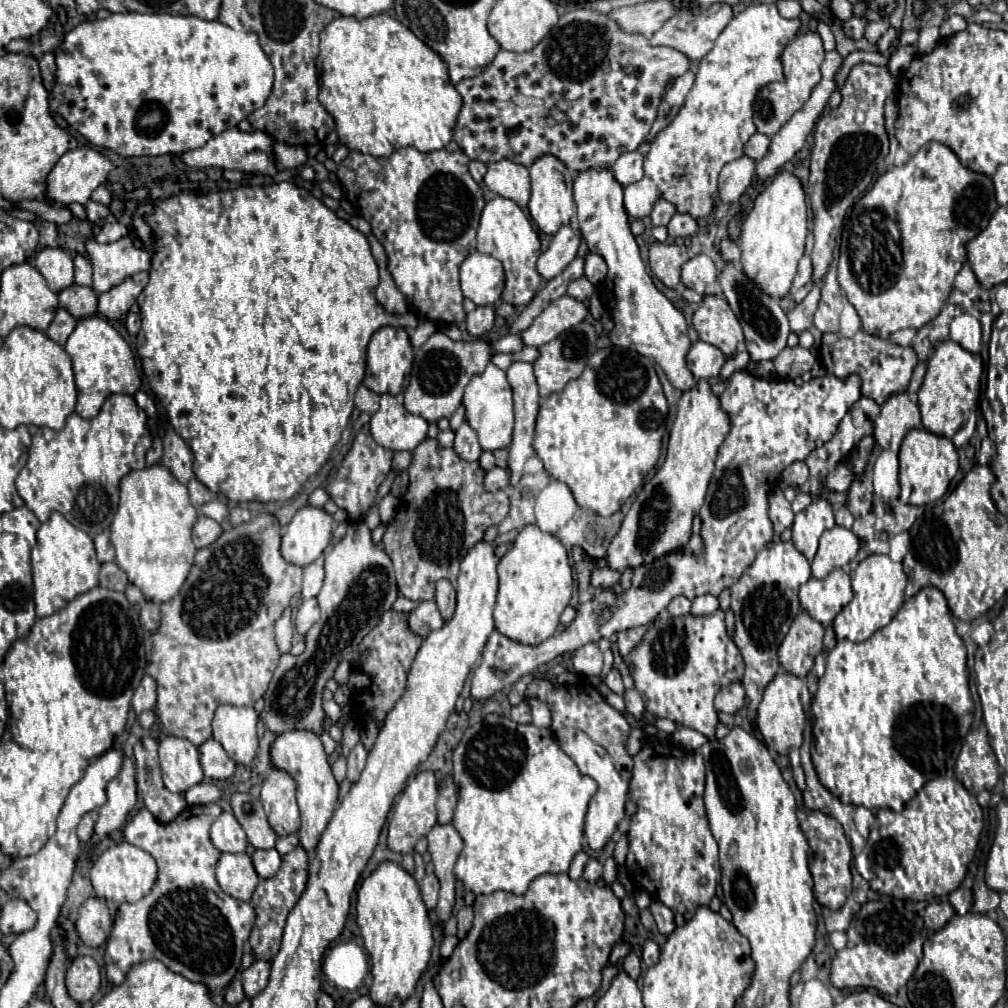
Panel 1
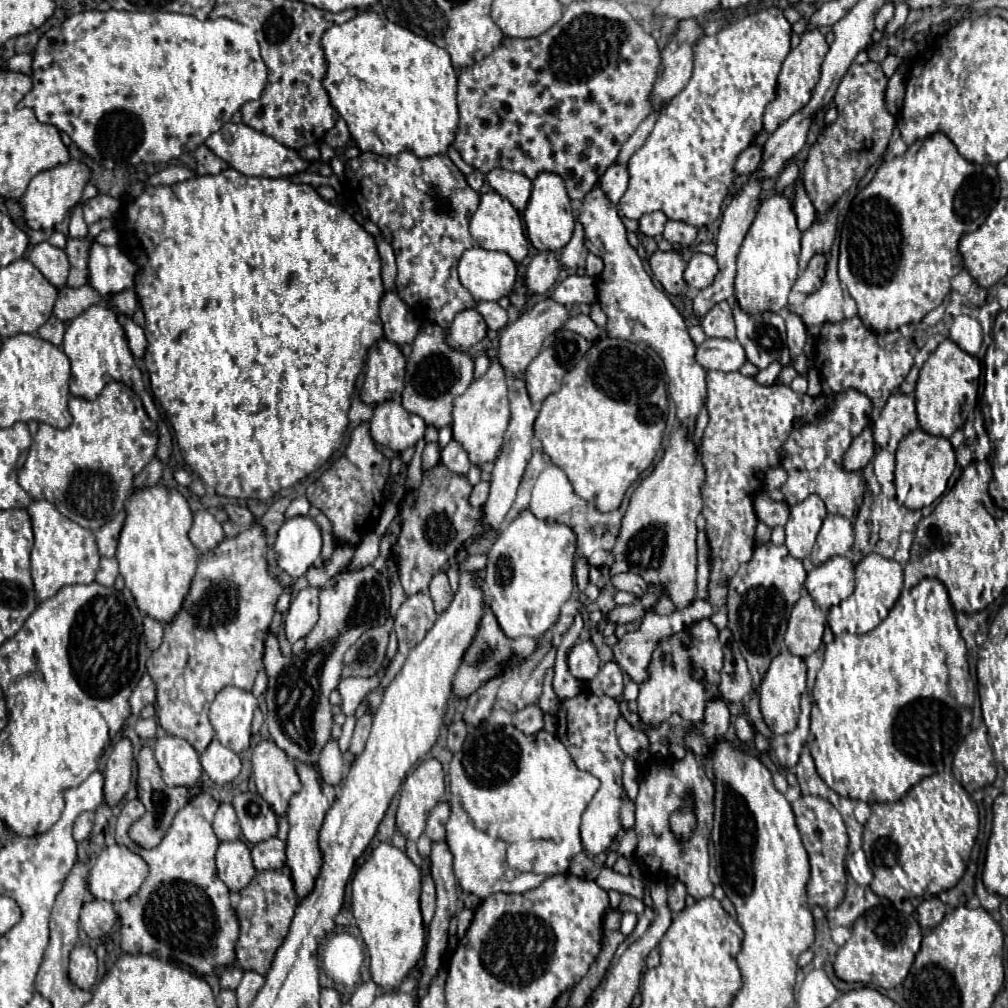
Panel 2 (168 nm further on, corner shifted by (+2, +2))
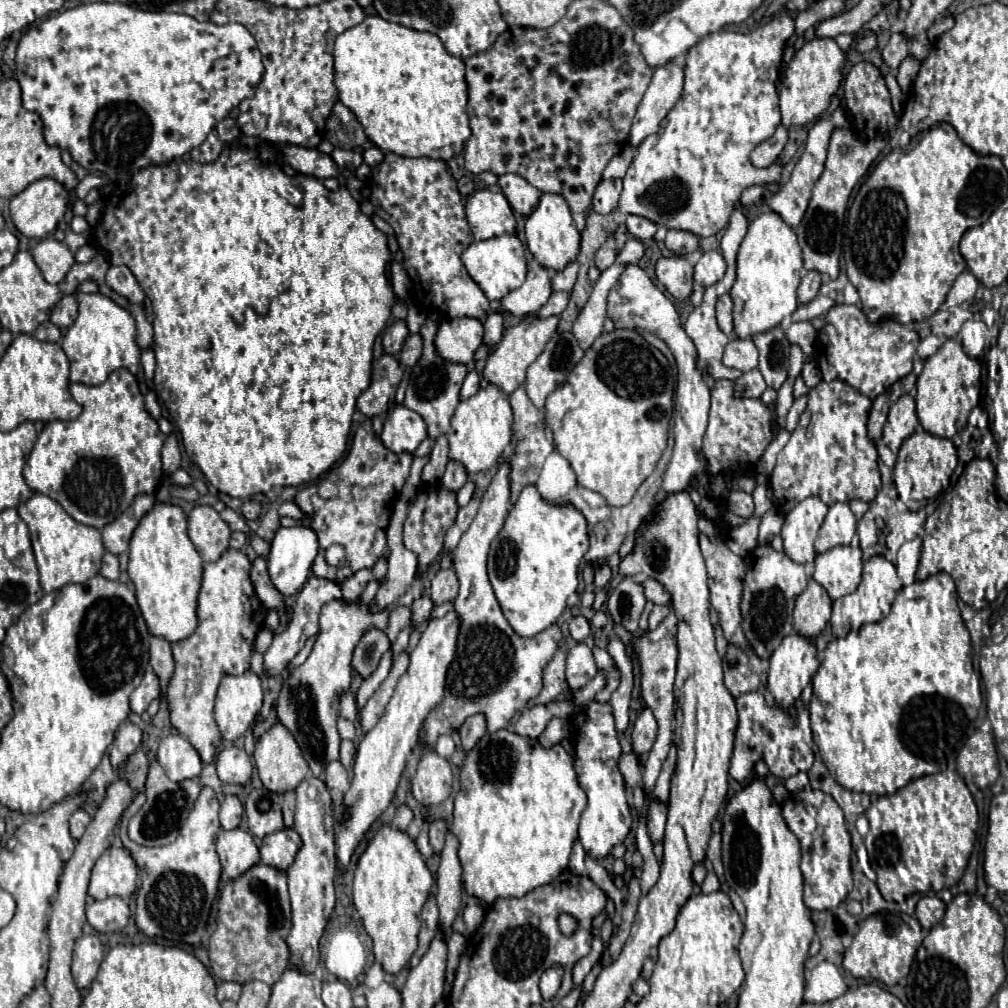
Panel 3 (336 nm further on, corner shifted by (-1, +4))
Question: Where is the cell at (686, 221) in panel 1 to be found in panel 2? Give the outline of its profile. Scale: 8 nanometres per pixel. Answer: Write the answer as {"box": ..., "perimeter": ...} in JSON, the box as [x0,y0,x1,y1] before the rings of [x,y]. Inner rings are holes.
{"box":[663,220,697,244],"perimeter":[[[667,220],[663,230],[663,238],[669,240],[671,244],[691,244],[695,236],[697,236],[697,228],[681,220]]]}

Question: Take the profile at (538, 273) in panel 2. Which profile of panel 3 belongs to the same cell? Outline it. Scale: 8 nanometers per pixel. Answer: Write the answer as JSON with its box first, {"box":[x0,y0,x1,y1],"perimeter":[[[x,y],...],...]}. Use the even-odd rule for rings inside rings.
{"box":[500,264,552,318],"perimeter":[[[532,264],[532,268],[526,274],[526,282],[520,288],[508,292],[500,300],[500,310],[518,318],[534,316],[544,306],[544,302],[548,302],[550,294],[552,294],[550,272],[538,264]]]}

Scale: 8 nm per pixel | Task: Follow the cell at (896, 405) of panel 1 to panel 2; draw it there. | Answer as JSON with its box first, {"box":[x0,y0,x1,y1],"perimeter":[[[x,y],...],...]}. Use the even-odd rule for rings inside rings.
{"box":[873,392,919,452],"perimeter":[[[893,392],[873,422],[875,442],[889,452],[897,450],[899,440],[919,426],[915,412],[915,396]]]}

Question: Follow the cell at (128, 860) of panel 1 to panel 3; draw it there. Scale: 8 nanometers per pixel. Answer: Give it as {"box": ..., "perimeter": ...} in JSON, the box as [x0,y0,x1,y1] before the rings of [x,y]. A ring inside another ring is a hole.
{"box":[88,846,138,900],"perimeter":[[[110,846],[94,864],[88,894],[94,900],[108,896],[130,898],[136,890],[138,866],[126,848]]]}

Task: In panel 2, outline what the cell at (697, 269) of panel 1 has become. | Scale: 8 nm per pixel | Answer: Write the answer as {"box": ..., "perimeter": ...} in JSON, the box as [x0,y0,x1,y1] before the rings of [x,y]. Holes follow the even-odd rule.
{"box":[685,252,717,288],"perimeter":[[[695,252],[693,258],[689,260],[687,268],[685,268],[685,282],[691,286],[691,288],[705,288],[713,282],[717,274],[717,262],[713,256],[709,254],[701,254],[701,252]]]}

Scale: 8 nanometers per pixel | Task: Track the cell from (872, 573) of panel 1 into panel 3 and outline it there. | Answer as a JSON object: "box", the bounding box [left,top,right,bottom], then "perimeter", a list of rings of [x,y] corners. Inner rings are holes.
{"box":[829,558,902,637],"perimeter":[[[870,558],[864,562],[864,572],[862,572],[862,582],[856,588],[856,592],[833,601],[832,613],[829,621],[832,633],[836,637],[844,637],[851,630],[858,630],[863,624],[880,622],[890,614],[890,606],[902,588],[902,582],[896,574],[896,566],[888,562],[886,558]]]}

